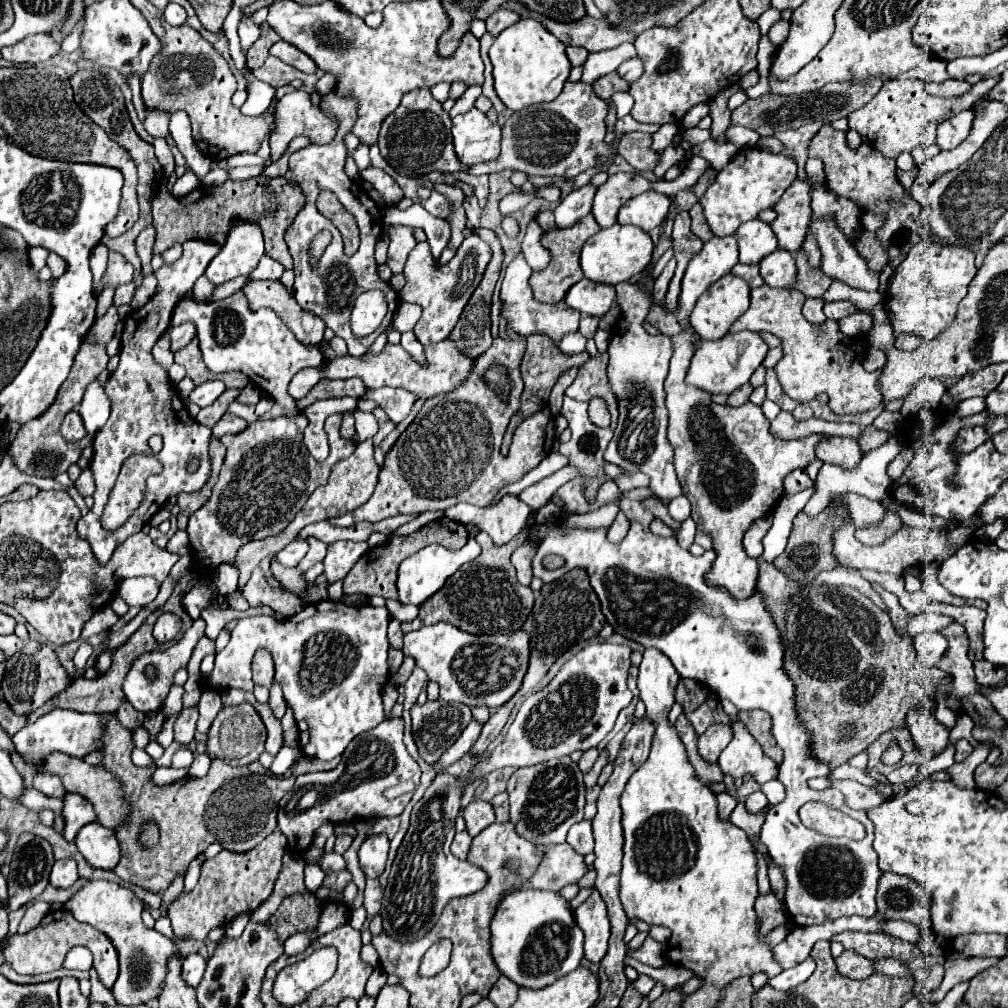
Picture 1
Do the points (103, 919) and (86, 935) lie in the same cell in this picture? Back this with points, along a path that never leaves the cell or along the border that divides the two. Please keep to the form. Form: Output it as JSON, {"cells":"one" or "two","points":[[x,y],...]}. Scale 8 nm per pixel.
{"cells":"two","points":[[63,909],[72,912],[74,918],[81,923],[90,924],[96,930],[100,930],[112,941],[119,958],[119,976],[113,988]]}

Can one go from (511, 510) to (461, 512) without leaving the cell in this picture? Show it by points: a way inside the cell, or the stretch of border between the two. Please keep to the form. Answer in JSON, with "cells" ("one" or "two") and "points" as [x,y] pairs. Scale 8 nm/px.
{"cells":"one","points":[[485,519]]}

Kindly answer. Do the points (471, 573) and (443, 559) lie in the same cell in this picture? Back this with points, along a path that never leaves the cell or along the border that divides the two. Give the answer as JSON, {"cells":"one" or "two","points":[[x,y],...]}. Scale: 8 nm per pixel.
{"cells":"two","points":[[431,597],[436,592],[439,592],[440,588],[443,588],[444,584],[464,564],[475,560],[480,555],[481,548],[474,536]]}

